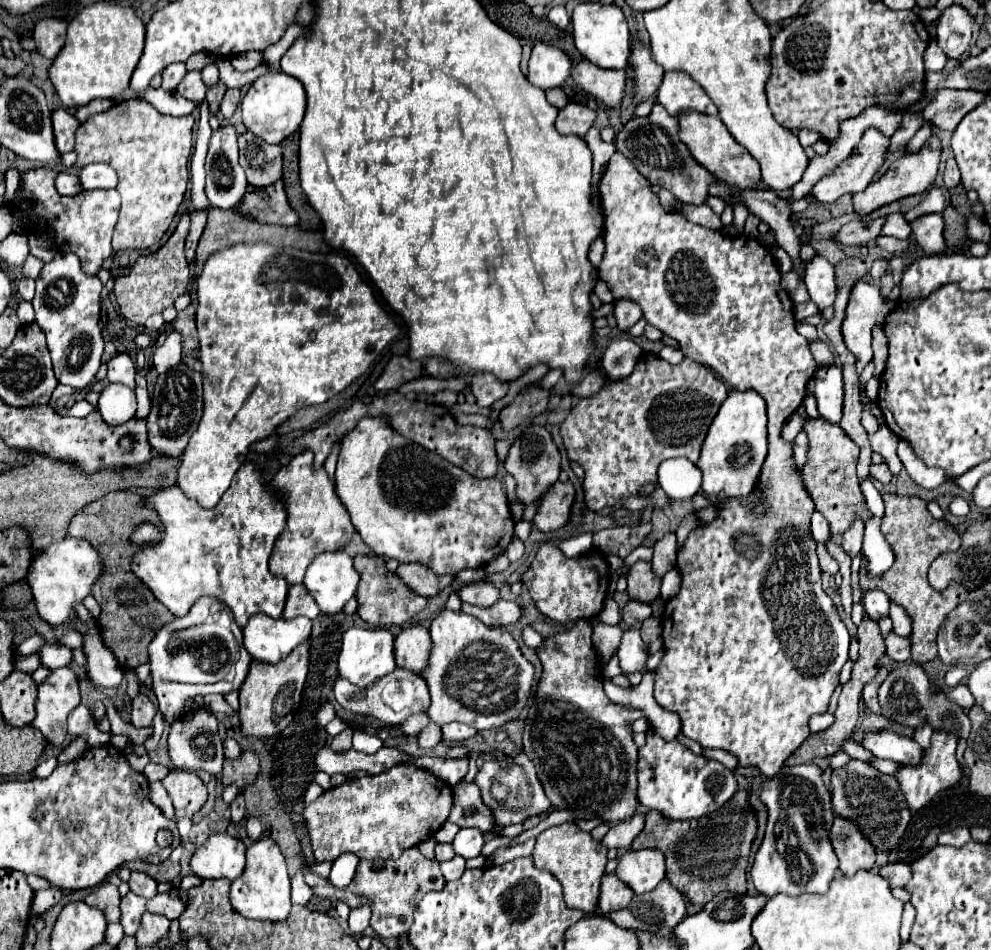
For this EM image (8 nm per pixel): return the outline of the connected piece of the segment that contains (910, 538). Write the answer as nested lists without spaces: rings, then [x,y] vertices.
[[[884,494],[884,506],[882,530],[888,542],[892,542],[892,548],[896,554],[896,566],[892,566],[892,570],[888,570],[888,574],[880,578],[864,578],[864,574],[860,574],[860,586],[862,586],[862,592],[870,588],[884,590],[894,602],[900,602],[906,608],[912,620],[911,659],[915,663],[924,664],[938,656],[936,632],[940,624],[944,622],[946,614],[950,614],[954,606],[958,606],[968,597],[966,587],[964,588],[962,583],[956,581],[952,581],[946,590],[936,592],[928,582],[928,566],[940,554],[960,548],[962,538],[948,522],[936,520],[928,512],[926,502],[918,496]]]

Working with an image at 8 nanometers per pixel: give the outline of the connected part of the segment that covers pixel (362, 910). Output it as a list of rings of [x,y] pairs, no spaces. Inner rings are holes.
[[[360,906],[360,908],[350,910],[348,926],[350,926],[352,934],[362,934],[370,926],[370,908],[368,906]]]

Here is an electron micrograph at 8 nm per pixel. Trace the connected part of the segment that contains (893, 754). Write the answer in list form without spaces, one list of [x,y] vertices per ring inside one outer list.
[[[870,730],[860,744],[874,756],[894,760],[896,764],[912,766],[920,762],[922,748],[910,736],[896,734],[894,730]]]

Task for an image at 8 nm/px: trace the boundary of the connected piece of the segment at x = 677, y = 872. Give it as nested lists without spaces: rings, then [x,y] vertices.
[[[738,790],[726,806],[720,810],[700,816],[700,818],[690,818],[690,820],[670,820],[662,812],[652,810],[646,816],[646,828],[636,836],[632,842],[632,848],[654,848],[652,844],[658,844],[658,850],[666,856],[666,876],[670,878],[672,886],[676,886],[680,892],[706,892],[706,902],[710,902],[716,894],[720,892],[746,892],[746,866],[748,866],[748,856],[752,842],[758,832],[758,818],[754,810],[748,804],[748,790]]]

